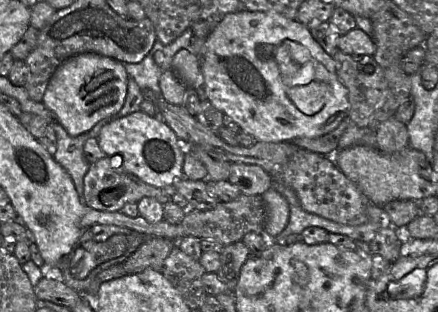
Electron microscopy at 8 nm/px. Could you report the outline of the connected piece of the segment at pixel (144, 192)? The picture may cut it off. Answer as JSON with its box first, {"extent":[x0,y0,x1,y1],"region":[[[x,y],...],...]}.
{"extent":[82,156,171,212],"region":[[[106,156],[89,165],[89,169],[84,176],[82,200],[86,207],[94,210],[120,212],[126,203],[137,203],[143,197],[155,198],[164,205],[164,203],[170,200],[169,191],[171,190],[165,190],[145,183],[135,175],[128,173],[123,166],[113,167],[111,157]]]}

